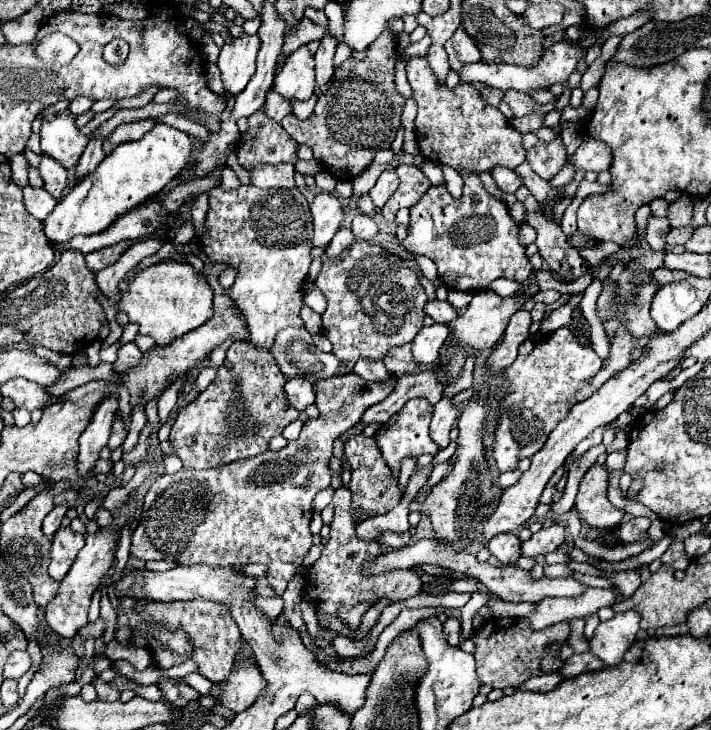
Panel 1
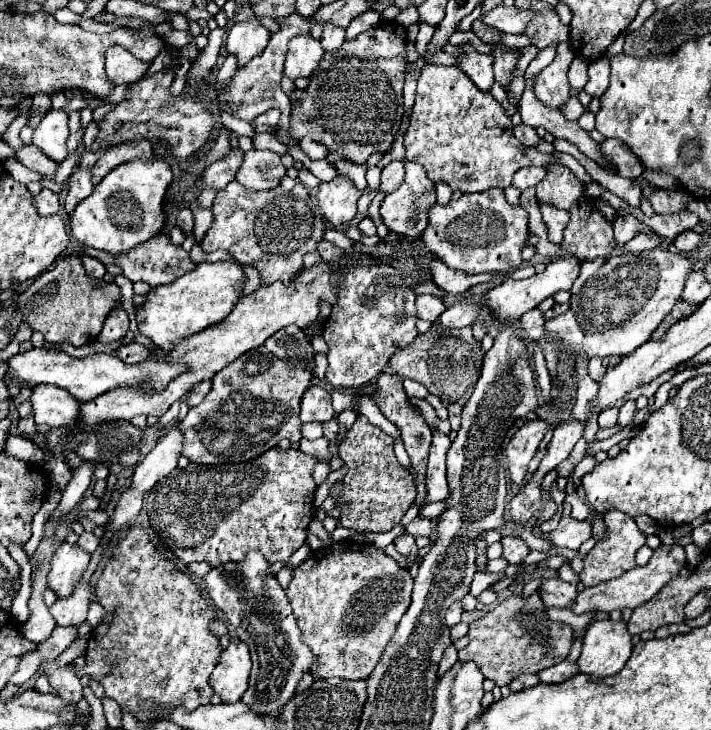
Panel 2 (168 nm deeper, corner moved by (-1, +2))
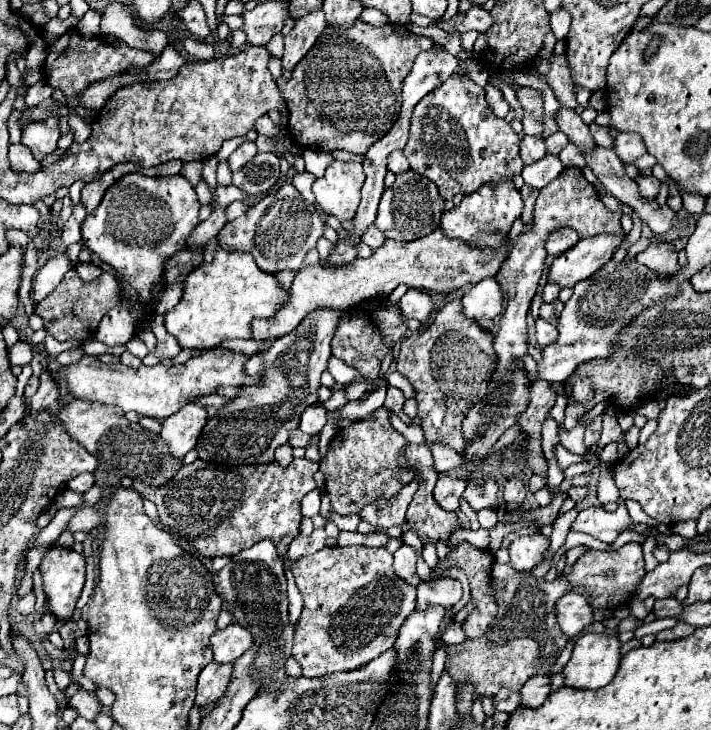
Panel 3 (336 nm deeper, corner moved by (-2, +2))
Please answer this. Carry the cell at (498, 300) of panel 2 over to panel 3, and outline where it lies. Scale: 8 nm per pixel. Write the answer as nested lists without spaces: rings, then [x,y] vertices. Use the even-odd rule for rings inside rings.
[[[604,234],[580,240],[558,258],[554,258],[548,272],[548,282],[558,284],[560,288],[572,288],[576,282],[586,280],[596,270],[600,270],[602,264],[610,260],[614,248],[620,246],[622,240],[622,236],[618,238]]]

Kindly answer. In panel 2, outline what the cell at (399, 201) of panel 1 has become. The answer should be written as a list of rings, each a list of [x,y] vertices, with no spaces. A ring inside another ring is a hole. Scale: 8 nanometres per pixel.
[[[405,162],[405,180],[403,184],[387,194],[381,202],[381,216],[385,226],[395,232],[395,234],[403,234],[407,238],[419,238],[423,234],[423,230],[427,228],[427,220],[429,220],[429,208],[435,204],[435,184],[431,184],[431,180],[425,176],[425,170],[421,168],[421,164],[415,162]]]

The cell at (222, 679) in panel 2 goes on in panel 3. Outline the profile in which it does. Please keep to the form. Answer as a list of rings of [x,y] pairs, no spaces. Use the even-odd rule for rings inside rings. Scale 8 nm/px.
[[[232,624],[226,630],[218,630],[210,642],[214,650],[214,662],[218,664],[234,662],[254,644],[250,632],[246,628],[240,628],[238,624]]]

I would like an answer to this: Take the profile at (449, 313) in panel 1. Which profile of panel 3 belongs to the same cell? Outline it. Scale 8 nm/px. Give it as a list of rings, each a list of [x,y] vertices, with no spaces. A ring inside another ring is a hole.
[[[410,288],[400,298],[400,308],[408,318],[416,318],[420,322],[426,322],[434,310],[434,302],[432,302],[432,296],[428,292]]]

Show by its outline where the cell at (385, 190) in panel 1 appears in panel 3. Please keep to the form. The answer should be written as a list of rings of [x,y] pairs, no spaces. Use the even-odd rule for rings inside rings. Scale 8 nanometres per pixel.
[[[392,152],[392,156],[388,156],[388,170],[392,172],[392,174],[400,174],[400,172],[404,172],[404,170],[408,170],[410,168],[410,164],[408,164],[408,160],[402,156],[402,152]]]

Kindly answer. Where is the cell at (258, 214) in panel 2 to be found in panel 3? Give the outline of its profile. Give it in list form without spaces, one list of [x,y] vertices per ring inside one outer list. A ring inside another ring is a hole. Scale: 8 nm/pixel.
[[[284,184],[280,192],[264,196],[260,202],[252,204],[240,218],[228,222],[220,234],[220,248],[226,252],[248,252],[254,256],[256,264],[264,272],[278,270],[298,270],[310,248],[324,234],[324,216],[304,200],[304,196],[292,186]]]

